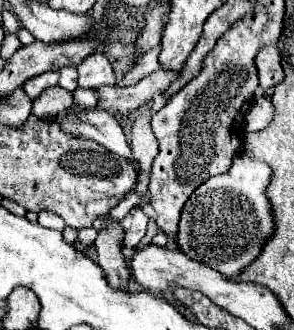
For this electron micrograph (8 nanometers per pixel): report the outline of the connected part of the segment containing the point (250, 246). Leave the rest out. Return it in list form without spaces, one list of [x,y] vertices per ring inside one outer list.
[[[246,153],[236,155],[224,175],[210,177],[186,201],[180,219],[178,247],[194,261],[220,271],[224,277],[242,273],[242,269],[260,255],[264,243],[274,233],[274,213],[270,199],[266,199],[270,173],[266,163],[250,159]]]

